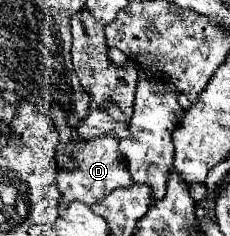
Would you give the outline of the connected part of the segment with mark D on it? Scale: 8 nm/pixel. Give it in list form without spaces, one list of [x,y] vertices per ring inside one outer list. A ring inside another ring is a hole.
[[[113,134],[87,140],[87,144],[79,152],[75,152],[73,158],[75,158],[75,170],[73,172],[59,170],[59,176],[57,176],[59,190],[61,190],[61,202],[59,202],[61,206],[67,206],[73,200],[79,200],[91,206],[93,202],[97,202],[97,198],[103,198],[115,188],[125,188],[133,184],[129,182],[129,172],[125,170],[125,166],[121,166],[119,142],[117,138],[113,138]]]

